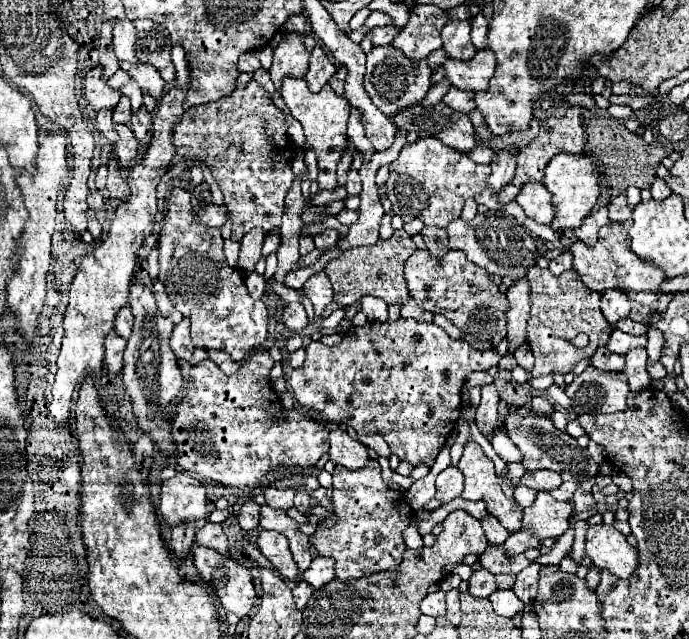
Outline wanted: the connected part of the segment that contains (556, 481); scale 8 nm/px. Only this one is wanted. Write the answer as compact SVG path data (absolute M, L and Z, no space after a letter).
M534 470L534 472L526 472L520 482L524 482L524 486L534 488L534 490L542 490L542 492L550 492L554 488L558 488L562 484L562 476L558 472L552 470Z

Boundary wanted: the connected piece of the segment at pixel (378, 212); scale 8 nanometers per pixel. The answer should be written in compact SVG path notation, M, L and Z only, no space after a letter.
M396 132L396 142L390 150L374 152L372 160L364 164L358 172L362 176L362 192L360 192L360 216L348 228L348 234L338 240L338 250L348 250L356 246L372 246L378 242L378 226L384 216L384 208L380 204L378 188L376 188L376 172L380 166L388 166L396 160L402 146L406 144L404 132Z

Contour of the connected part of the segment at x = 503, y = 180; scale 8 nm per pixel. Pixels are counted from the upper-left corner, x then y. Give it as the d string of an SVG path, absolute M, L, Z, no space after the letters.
M508 148L496 150L496 154L494 154L492 162L490 162L490 168L492 168L492 174L488 178L488 184L498 192L500 188L504 188L514 178L516 156Z

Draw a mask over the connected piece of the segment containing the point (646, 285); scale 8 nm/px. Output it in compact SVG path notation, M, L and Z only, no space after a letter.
M632 220L626 222L610 222L606 226L600 228L598 232L598 242L594 248L584 246L584 242L576 242L572 244L572 256L574 256L574 270L580 274L582 282L596 290L596 292L604 292L610 288L618 288L618 290L650 290L650 292L658 292L660 284L664 282L664 272L660 272L660 268L652 266L646 260L640 260L632 250L630 250L630 236L628 236L628 228L632 226Z

